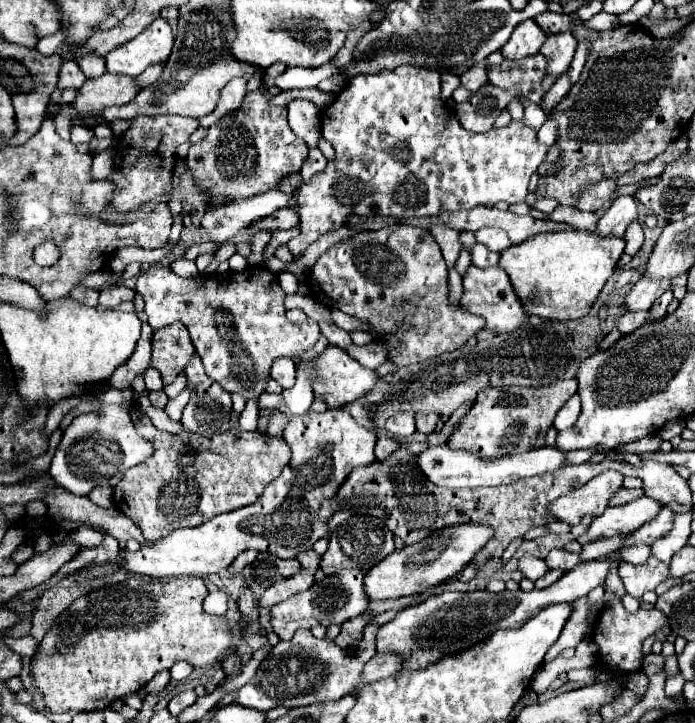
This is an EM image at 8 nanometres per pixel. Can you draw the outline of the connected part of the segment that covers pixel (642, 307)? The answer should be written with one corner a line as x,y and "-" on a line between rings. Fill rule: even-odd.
642,277
624,297
624,309
626,311
648,311
654,301
670,287
670,279
650,281
648,277

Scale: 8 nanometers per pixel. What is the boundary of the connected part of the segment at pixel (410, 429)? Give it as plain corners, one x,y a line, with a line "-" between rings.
406,413
406,415
390,417
386,421
386,431
392,437
396,437
396,439
406,439
408,435
412,435
416,431
416,427
414,427
414,415
412,413

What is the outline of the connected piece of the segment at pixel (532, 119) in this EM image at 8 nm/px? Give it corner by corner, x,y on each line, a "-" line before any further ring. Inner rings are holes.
522,101
524,103
524,121
530,127
534,127
535,131
538,131
544,121
548,119
546,113
540,109
540,105
532,103
532,101

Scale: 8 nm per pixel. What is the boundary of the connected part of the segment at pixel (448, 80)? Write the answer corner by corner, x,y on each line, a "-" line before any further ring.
442,73
442,99
450,99
452,97
452,91
460,85
460,79
458,75
454,73

